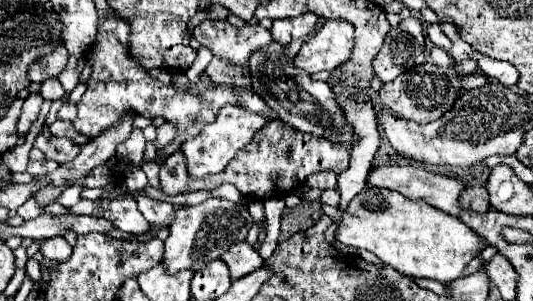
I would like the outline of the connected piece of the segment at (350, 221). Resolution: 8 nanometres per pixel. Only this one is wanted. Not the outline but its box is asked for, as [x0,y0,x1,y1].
[335,188,485,284]

